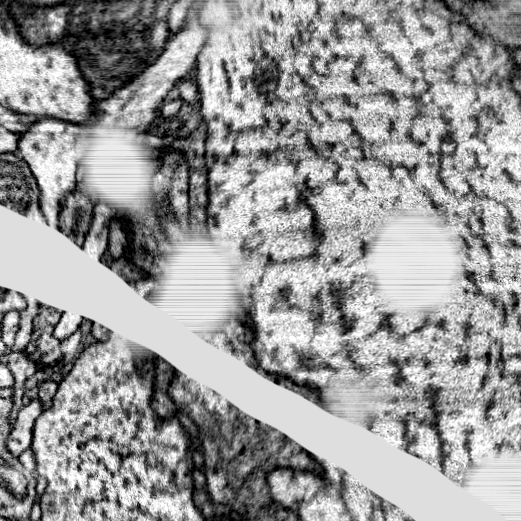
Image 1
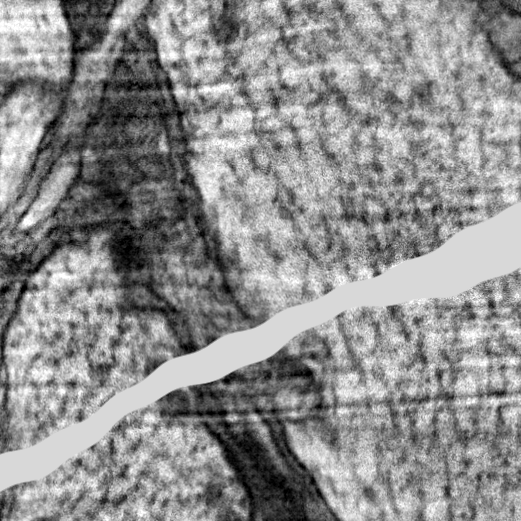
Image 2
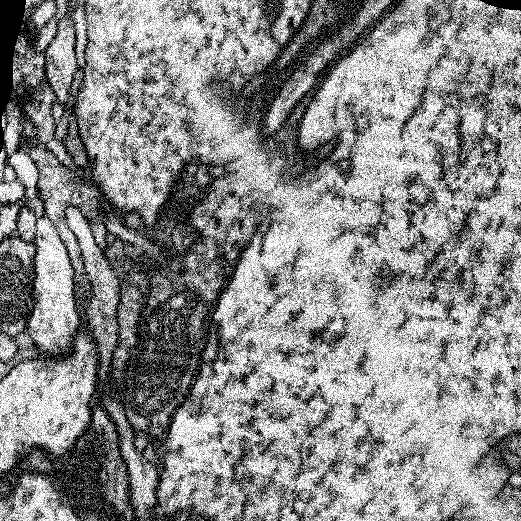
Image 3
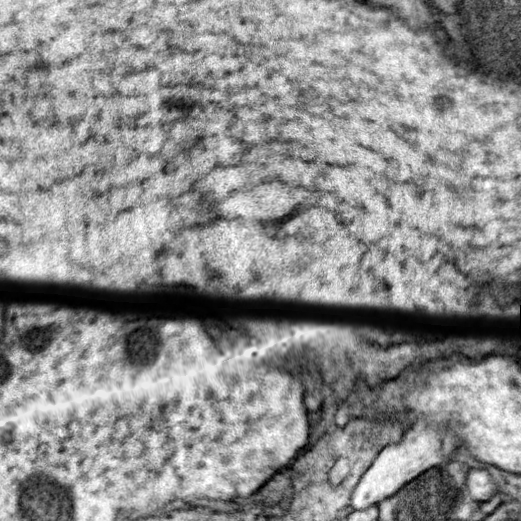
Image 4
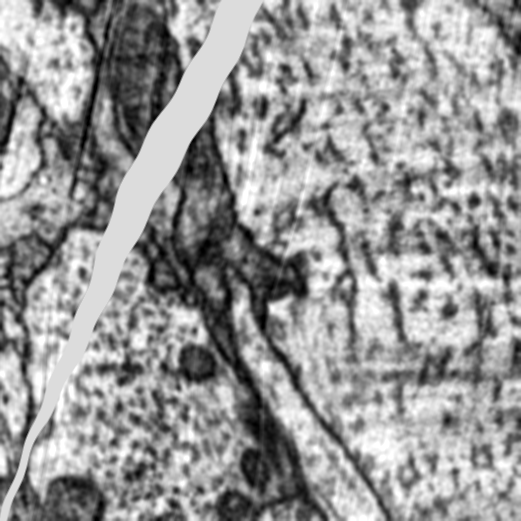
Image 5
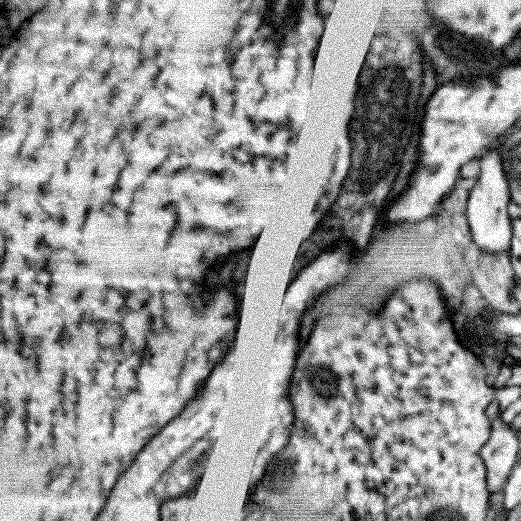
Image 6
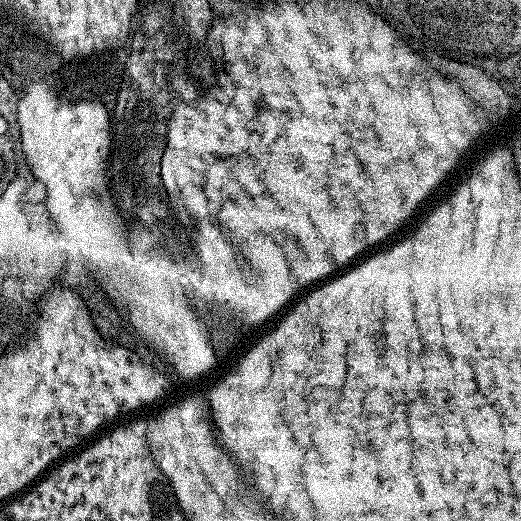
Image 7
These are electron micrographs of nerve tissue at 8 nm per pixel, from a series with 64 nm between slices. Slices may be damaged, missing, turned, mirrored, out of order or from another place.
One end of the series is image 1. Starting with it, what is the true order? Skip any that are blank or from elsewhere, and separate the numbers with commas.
1, 2, 3, 4, 5, 6, 7

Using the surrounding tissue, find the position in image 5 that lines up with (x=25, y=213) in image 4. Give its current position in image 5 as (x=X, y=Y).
(x=430, y=436)

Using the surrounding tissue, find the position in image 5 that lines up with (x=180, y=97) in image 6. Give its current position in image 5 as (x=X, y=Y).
(x=336, y=90)

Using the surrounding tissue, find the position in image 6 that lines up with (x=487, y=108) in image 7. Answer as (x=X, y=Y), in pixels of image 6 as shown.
(x=39, y=10)

